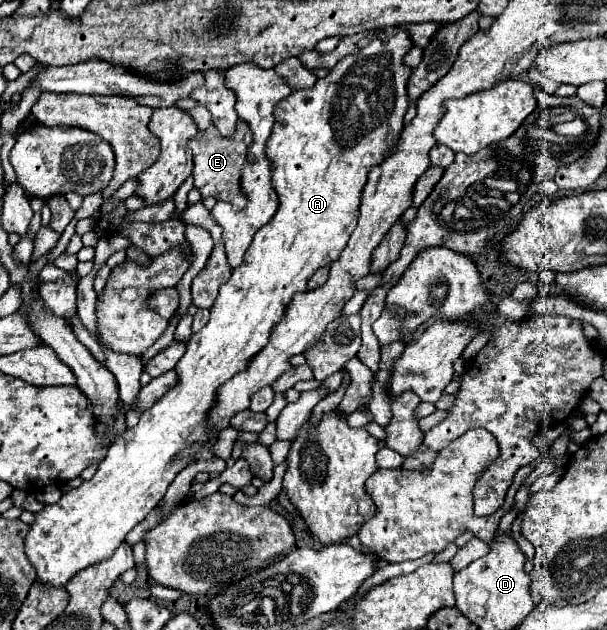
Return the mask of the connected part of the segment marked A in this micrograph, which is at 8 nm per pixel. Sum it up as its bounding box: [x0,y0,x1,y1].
[24,27,412,585]

